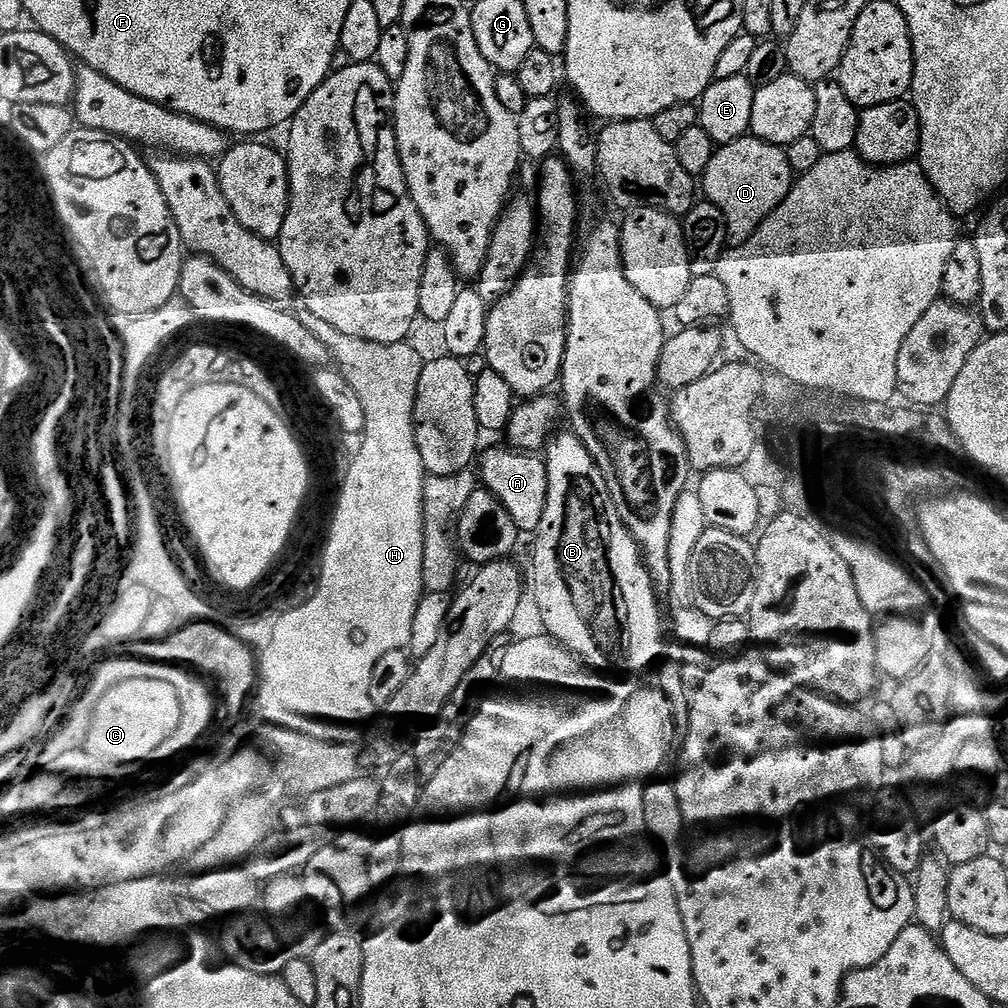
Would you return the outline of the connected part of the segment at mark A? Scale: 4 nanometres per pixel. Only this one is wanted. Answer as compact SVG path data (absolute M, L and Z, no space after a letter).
M511 446L503 447L504 448L492 448L485 456L483 453L483 455L479 457L479 479L482 481L483 487L487 489L487 491L492 492L494 498L498 498L498 502L502 502L502 506L506 506L510 518L514 518L514 522L521 533L534 534L538 530L538 526L542 522L542 514L546 510L546 494L548 493L546 466L539 455L530 452L522 452Z

